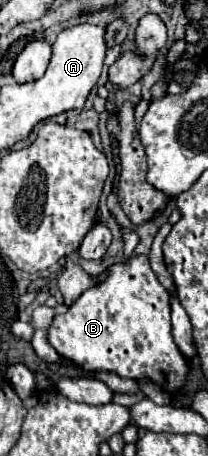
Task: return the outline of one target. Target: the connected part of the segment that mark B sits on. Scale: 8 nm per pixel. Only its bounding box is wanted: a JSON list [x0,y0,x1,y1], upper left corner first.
[48,256,188,392]

